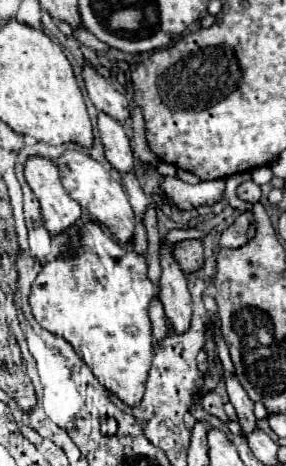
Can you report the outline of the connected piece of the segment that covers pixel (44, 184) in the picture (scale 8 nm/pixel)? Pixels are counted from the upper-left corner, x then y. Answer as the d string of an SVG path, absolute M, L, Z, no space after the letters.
M38 155L28 157L24 163L24 175L40 201L42 217L50 235L64 231L76 223L82 209L62 187L58 167L50 159Z

